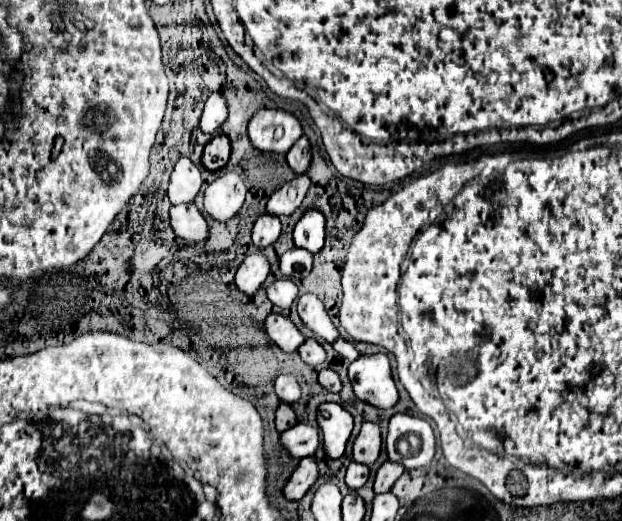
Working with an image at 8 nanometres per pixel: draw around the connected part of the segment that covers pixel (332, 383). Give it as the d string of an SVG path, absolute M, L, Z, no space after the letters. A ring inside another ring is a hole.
M329 367L319 371L319 383L321 383L327 391L333 391L333 393L341 391L341 387L343 387L343 383L341 383L341 379L339 379L339 373L333 371L333 369L329 369Z

